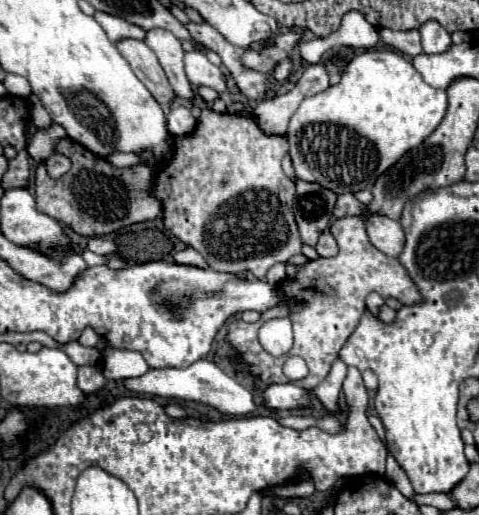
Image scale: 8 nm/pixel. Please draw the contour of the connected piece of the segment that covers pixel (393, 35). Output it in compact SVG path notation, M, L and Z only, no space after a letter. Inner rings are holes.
M381 29L379 35L381 35L381 39L383 39L387 45L403 51L405 55L415 57L415 55L421 55L421 53L423 53L423 49L421 49L421 35L419 35L417 29L411 29L411 31Z

